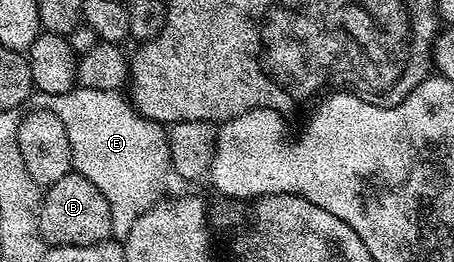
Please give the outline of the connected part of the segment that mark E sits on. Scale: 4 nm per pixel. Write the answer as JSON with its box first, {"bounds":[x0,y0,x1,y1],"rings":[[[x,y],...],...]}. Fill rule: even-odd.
{"bounds":[45,86,172,240],"rings":[[[79,86],[64,94],[46,95],[45,106],[51,110],[53,116],[57,116],[57,120],[61,120],[65,136],[69,136],[74,173],[89,180],[89,184],[93,184],[93,188],[97,188],[97,192],[105,196],[111,213],[112,235],[119,240],[126,239],[129,228],[133,228],[133,224],[137,224],[144,212],[164,197],[167,174],[169,178],[172,173],[164,123],[142,118],[118,90],[93,90]]]}

